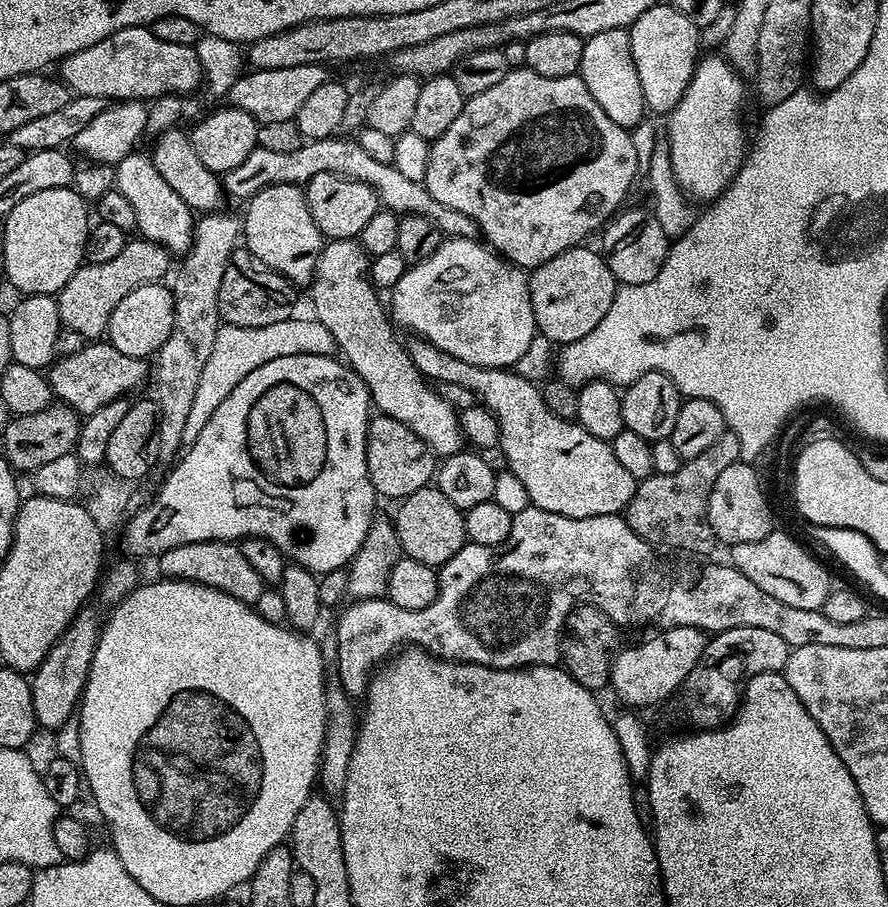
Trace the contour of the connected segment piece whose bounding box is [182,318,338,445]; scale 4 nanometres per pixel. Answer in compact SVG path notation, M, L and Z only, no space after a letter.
M314 318L308 320L283 320L270 322L270 326L254 326L253 328L239 328L233 324L221 323L218 334L214 334L214 350L210 350L210 359L202 370L202 378L198 382L198 391L194 394L194 403L190 414L186 418L186 426L182 429L185 445L193 444L202 434L202 426L210 422L210 414L218 410L218 406L250 374L250 370L258 370L266 362L283 356L294 354L318 354L319 356L336 356L338 352L334 342L334 334L322 326Z

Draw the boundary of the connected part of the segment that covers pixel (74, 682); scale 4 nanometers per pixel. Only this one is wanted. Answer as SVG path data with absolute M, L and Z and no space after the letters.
M85 606L81 608L80 613L72 619L72 624L66 626L66 630L54 642L54 646L50 646L46 658L42 658L40 665L31 673L30 683L32 685L34 714L36 715L36 723L41 729L57 730L71 721L77 711L80 697L84 693L84 683L88 681L88 671L94 658L96 641L99 639L100 620L99 618L97 620L96 614L98 612L95 607Z

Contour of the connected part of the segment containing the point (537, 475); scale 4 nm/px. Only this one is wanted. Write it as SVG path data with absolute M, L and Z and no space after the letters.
M412 338L412 341L407 341L406 351L408 357L414 362L414 366L418 366L418 370L429 381L458 382L458 386L466 386L478 397L479 403L487 407L489 411L496 416L497 422L500 423L499 451L504 451L504 456L508 459L508 464L506 464L507 471L518 474L518 479L526 485L526 491L530 493L532 507L550 510L550 514L566 514L566 518L594 518L598 514L620 514L627 509L628 503L631 502L632 497L636 495L636 485L638 481L620 465L618 458L614 458L614 450L612 449L611 443L602 438L594 438L594 434L590 434L582 425L577 424L575 420L563 420L562 418L558 418L558 414L554 414L546 406L546 402L540 393L540 388L537 387L535 383L520 376L515 370L509 370L507 368L479 368L470 362L462 362L462 358L454 358L454 354L446 354L446 350L438 350L438 346L434 346L432 341L427 338Z

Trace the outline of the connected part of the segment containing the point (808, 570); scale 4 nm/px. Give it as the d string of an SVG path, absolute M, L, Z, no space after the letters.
M773 530L766 538L758 538L758 542L733 544L730 552L732 567L746 574L746 578L765 594L778 598L778 602L786 602L786 606L798 606L798 610L821 610L834 587L827 570L794 537L780 530Z

